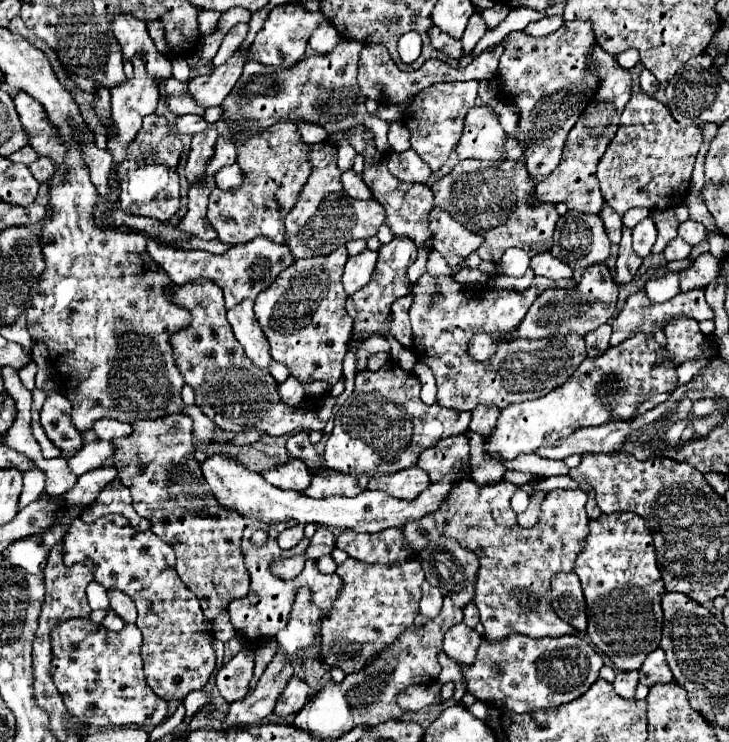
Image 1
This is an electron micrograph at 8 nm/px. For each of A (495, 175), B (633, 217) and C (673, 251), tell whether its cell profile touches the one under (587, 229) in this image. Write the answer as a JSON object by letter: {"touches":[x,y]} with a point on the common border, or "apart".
{"A":{"touches":[553,232]},"B":"apart","C":"apart"}

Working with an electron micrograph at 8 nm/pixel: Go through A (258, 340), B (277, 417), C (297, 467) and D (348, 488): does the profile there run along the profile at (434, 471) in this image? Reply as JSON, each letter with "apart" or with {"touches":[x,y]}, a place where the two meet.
{"A":"apart","B":"apart","C":"apart","D":"apart"}

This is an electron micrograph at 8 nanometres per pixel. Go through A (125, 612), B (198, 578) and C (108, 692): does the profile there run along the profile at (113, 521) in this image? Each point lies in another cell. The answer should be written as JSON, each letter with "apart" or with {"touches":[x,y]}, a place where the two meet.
{"A":{"touches":[129,597]},"B":{"touches":[177,572]},"C":{"touches":[143,666]}}

